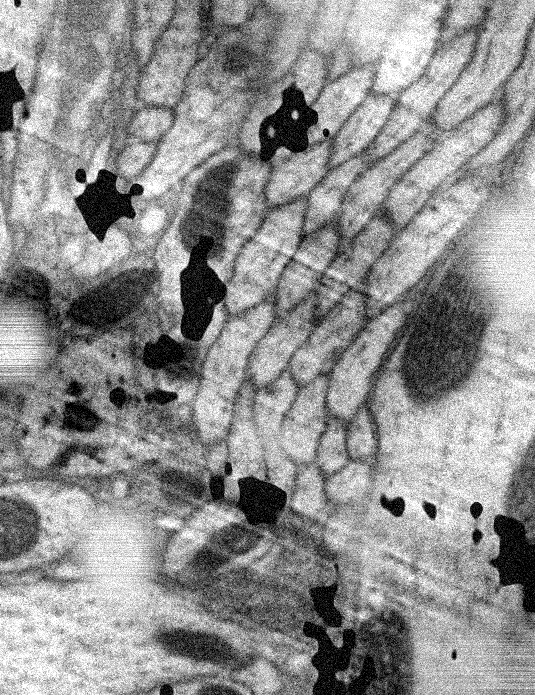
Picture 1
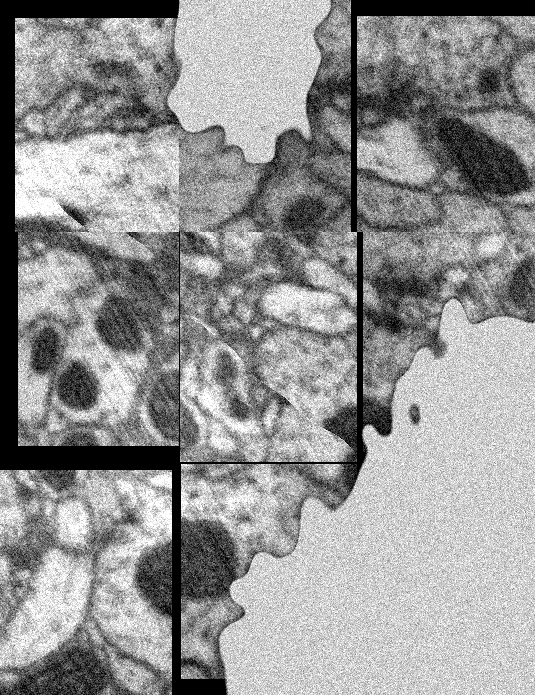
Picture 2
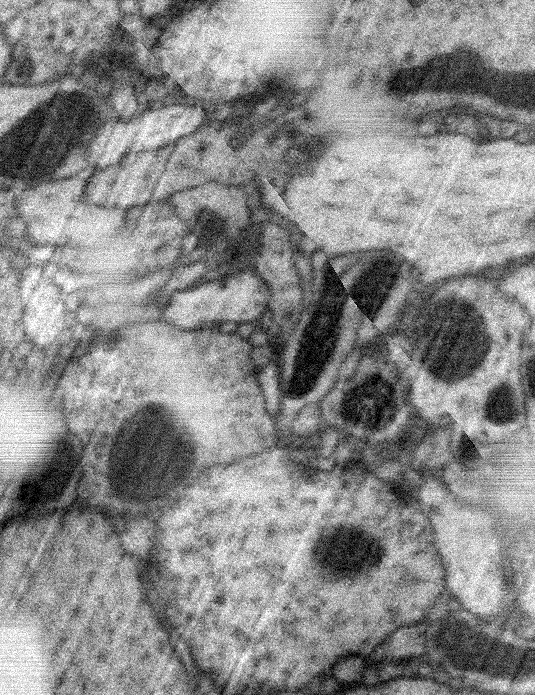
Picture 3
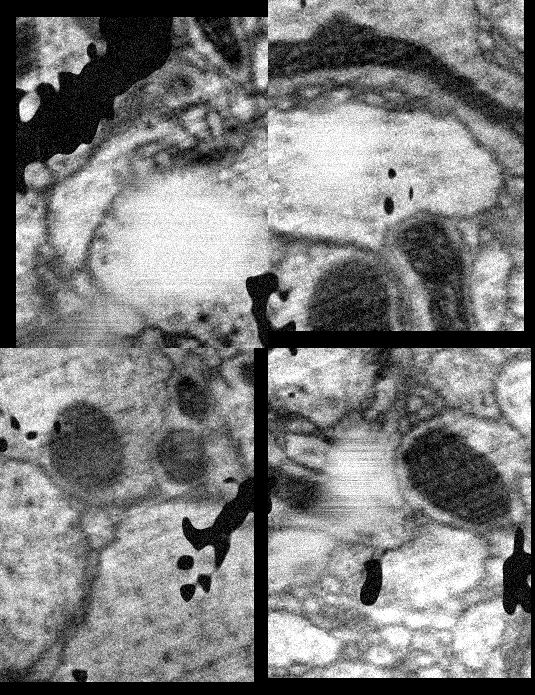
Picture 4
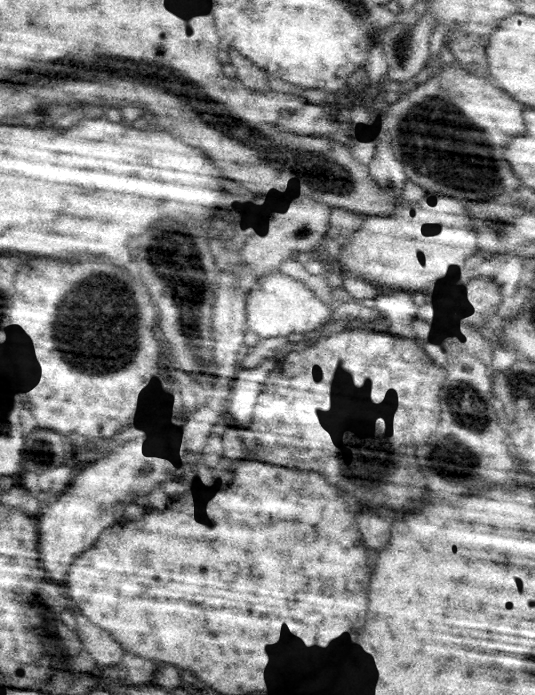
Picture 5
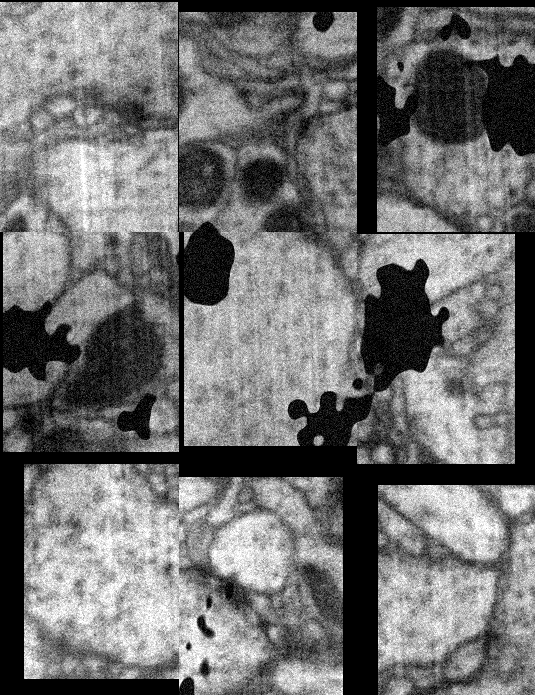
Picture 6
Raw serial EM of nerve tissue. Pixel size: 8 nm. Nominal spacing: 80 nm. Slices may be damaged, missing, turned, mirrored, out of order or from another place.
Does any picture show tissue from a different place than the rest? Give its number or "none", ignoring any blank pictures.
1

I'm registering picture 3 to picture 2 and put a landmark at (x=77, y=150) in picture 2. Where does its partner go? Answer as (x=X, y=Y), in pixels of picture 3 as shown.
(x=469, y=156)

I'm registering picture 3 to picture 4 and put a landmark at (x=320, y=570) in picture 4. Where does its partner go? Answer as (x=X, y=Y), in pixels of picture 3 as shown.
(x=198, y=228)

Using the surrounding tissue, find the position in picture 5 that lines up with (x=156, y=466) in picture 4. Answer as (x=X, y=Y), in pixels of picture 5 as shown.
(x=438, y=479)

